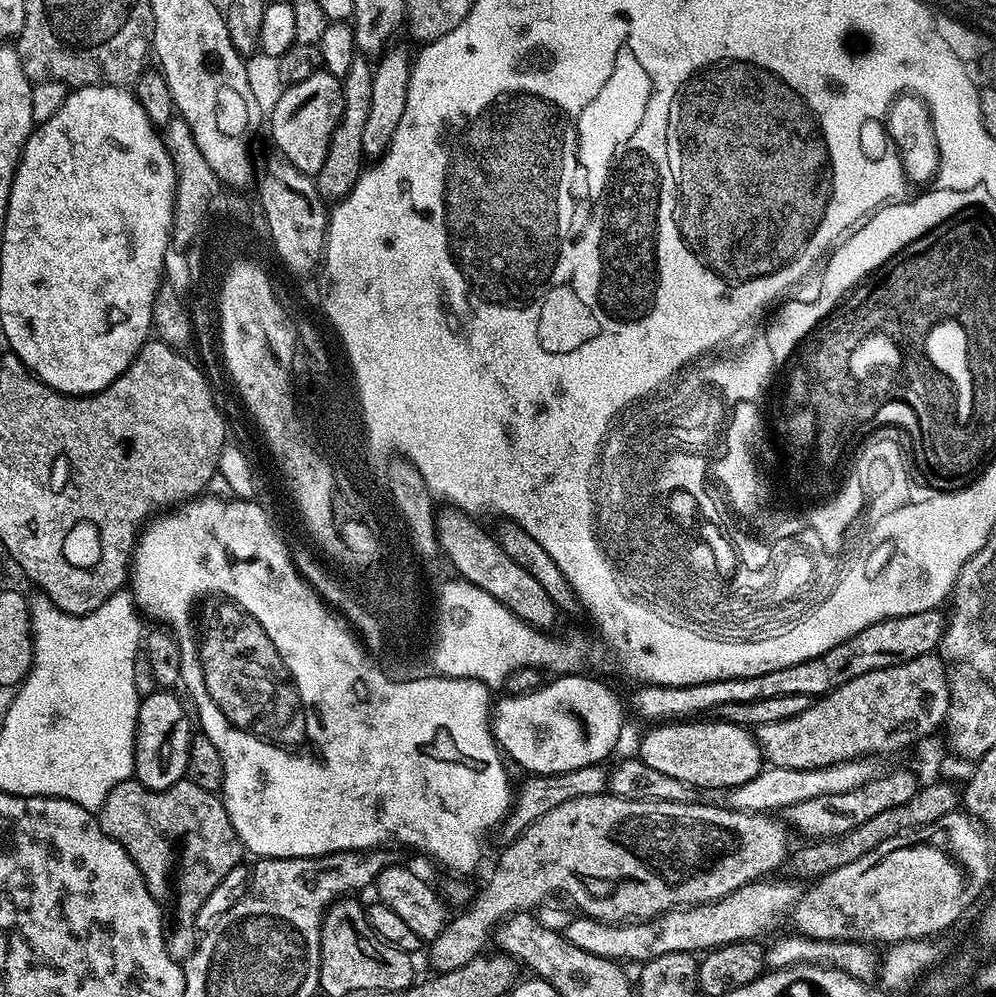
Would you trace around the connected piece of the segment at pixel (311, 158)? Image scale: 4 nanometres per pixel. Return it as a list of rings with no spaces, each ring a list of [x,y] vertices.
[[[321,70],[310,74],[310,78],[305,78],[302,82],[287,85],[283,91],[272,108],[272,140],[276,143],[275,151],[295,168],[315,178],[318,170],[322,170],[322,162],[326,162],[326,150],[330,146],[334,126],[338,126],[344,109],[344,85],[341,77]]]

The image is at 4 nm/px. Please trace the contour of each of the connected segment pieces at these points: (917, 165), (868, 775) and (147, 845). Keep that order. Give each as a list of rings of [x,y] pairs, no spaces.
[[[897,89],[881,112],[878,123],[888,140],[893,156],[899,160],[904,182],[936,182],[940,170],[941,151],[937,148],[937,134],[931,103],[923,94],[911,89]]]
[[[861,756],[859,760],[834,762],[830,766],[822,766],[814,770],[794,770],[793,768],[761,767],[760,773],[750,782],[742,782],[742,786],[729,788],[723,793],[723,807],[733,808],[736,812],[779,813],[779,808],[791,810],[796,804],[810,802],[810,798],[822,798],[826,794],[846,794],[850,790],[858,790],[858,786],[866,786],[874,777],[881,775],[881,761],[870,756]]]
[[[133,778],[123,780],[118,786],[114,786],[114,790],[110,790],[110,794],[106,794],[106,802],[98,809],[98,819],[102,831],[123,846],[126,854],[141,871],[149,894],[170,921],[166,932],[168,952],[176,961],[183,961],[186,953],[198,943],[196,915],[199,908],[222,878],[242,860],[242,845],[224,808],[223,799],[215,792],[202,790],[202,786],[194,786],[194,782],[187,778],[179,780],[166,790],[150,790]]]

